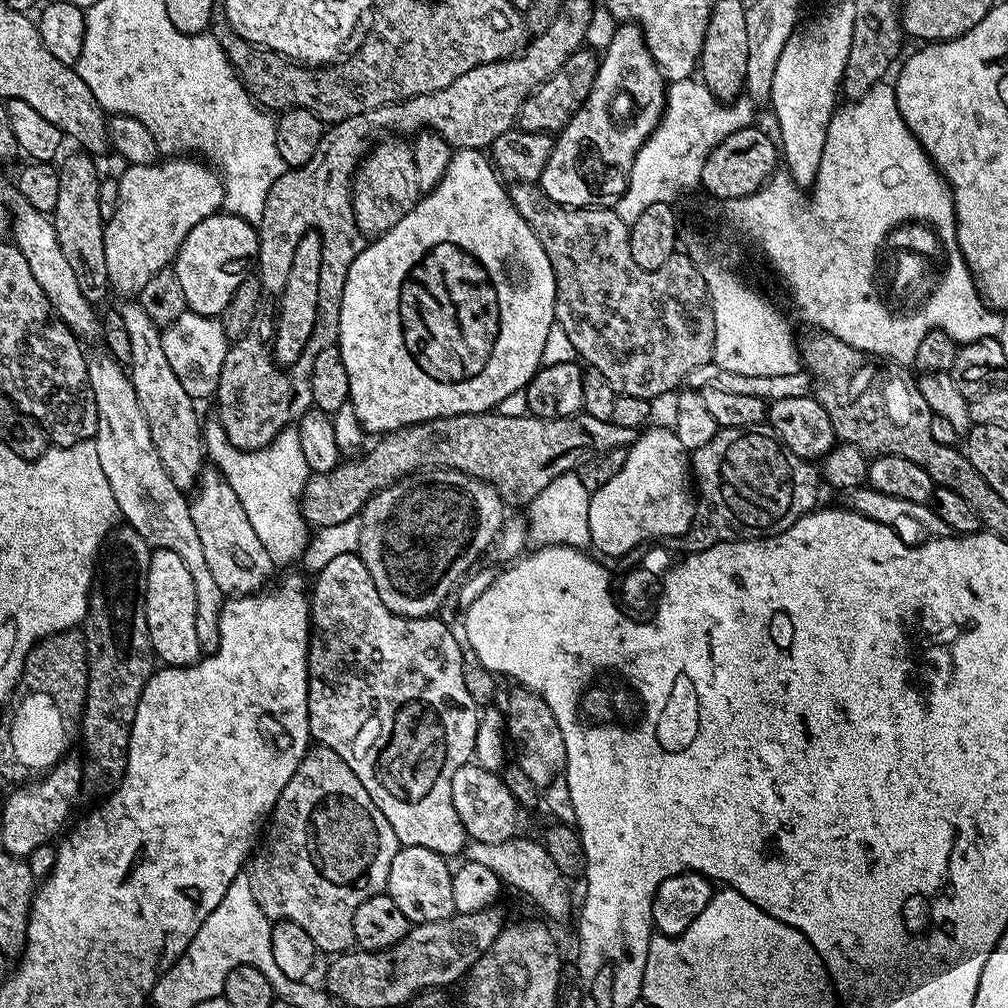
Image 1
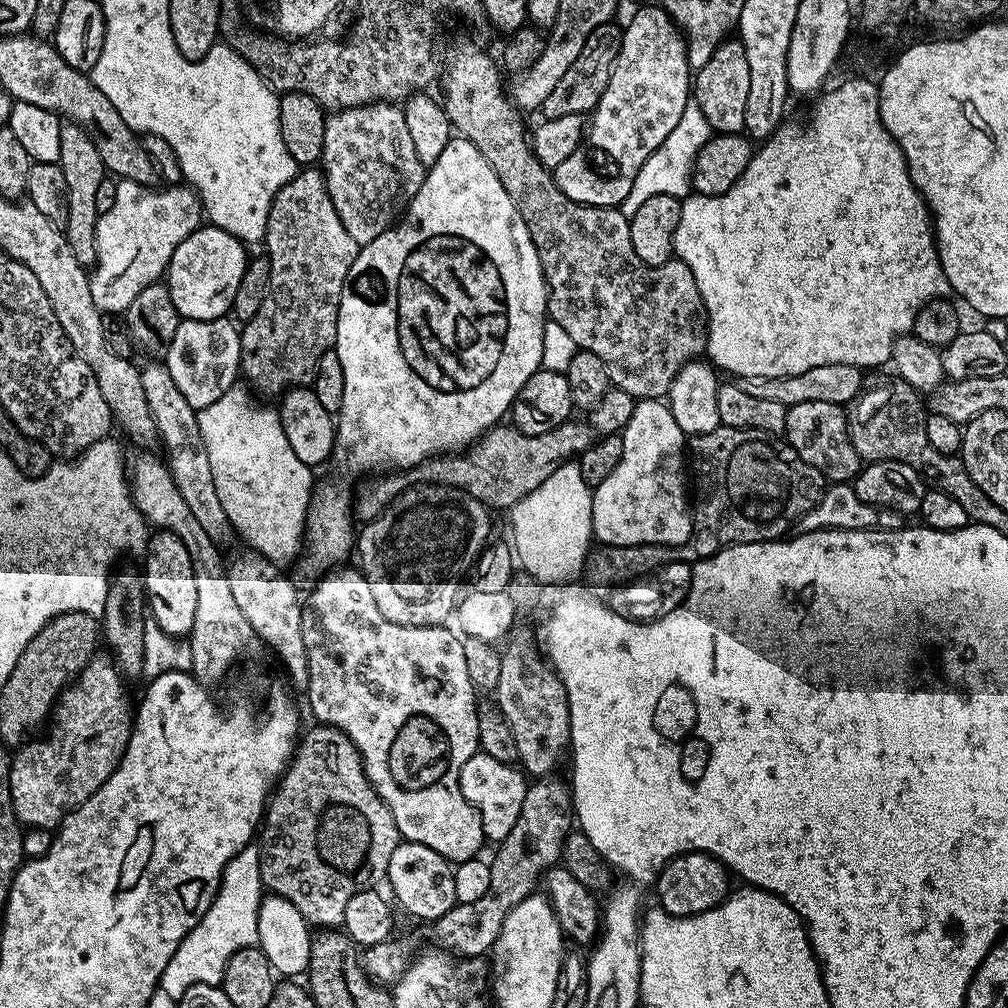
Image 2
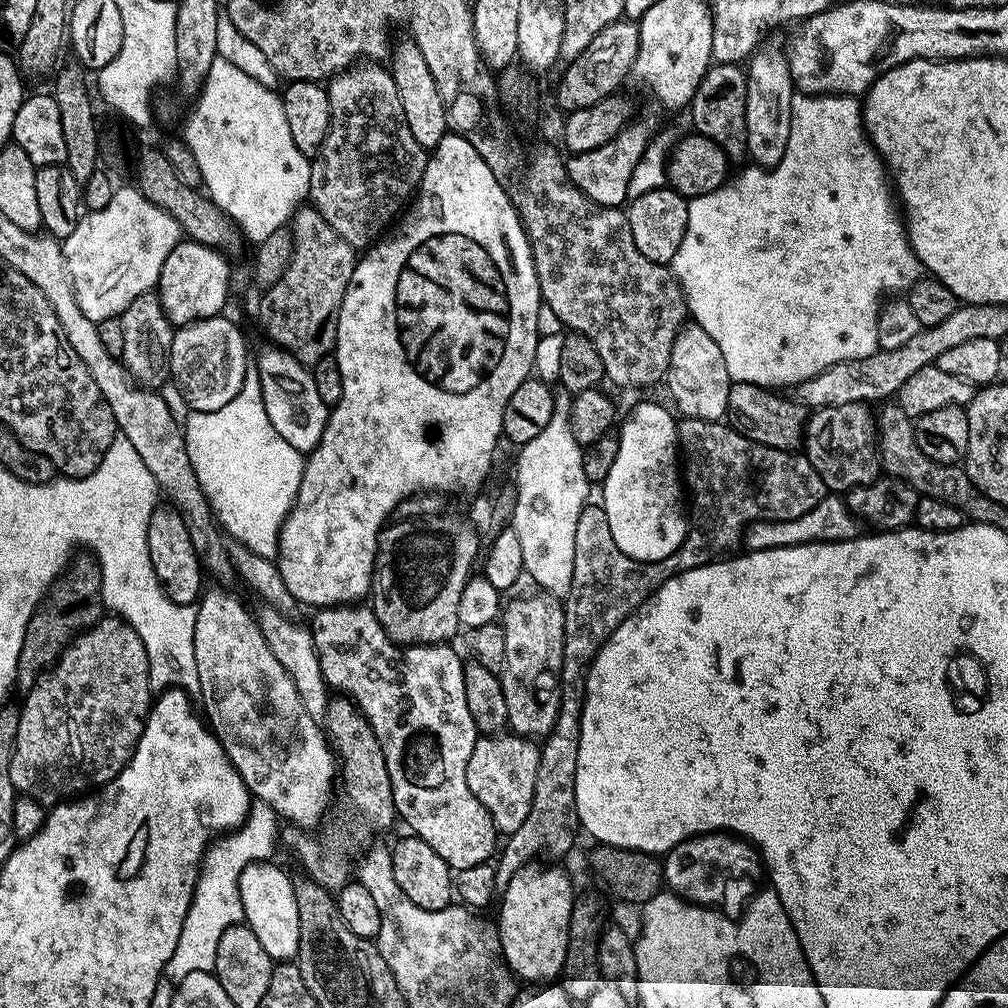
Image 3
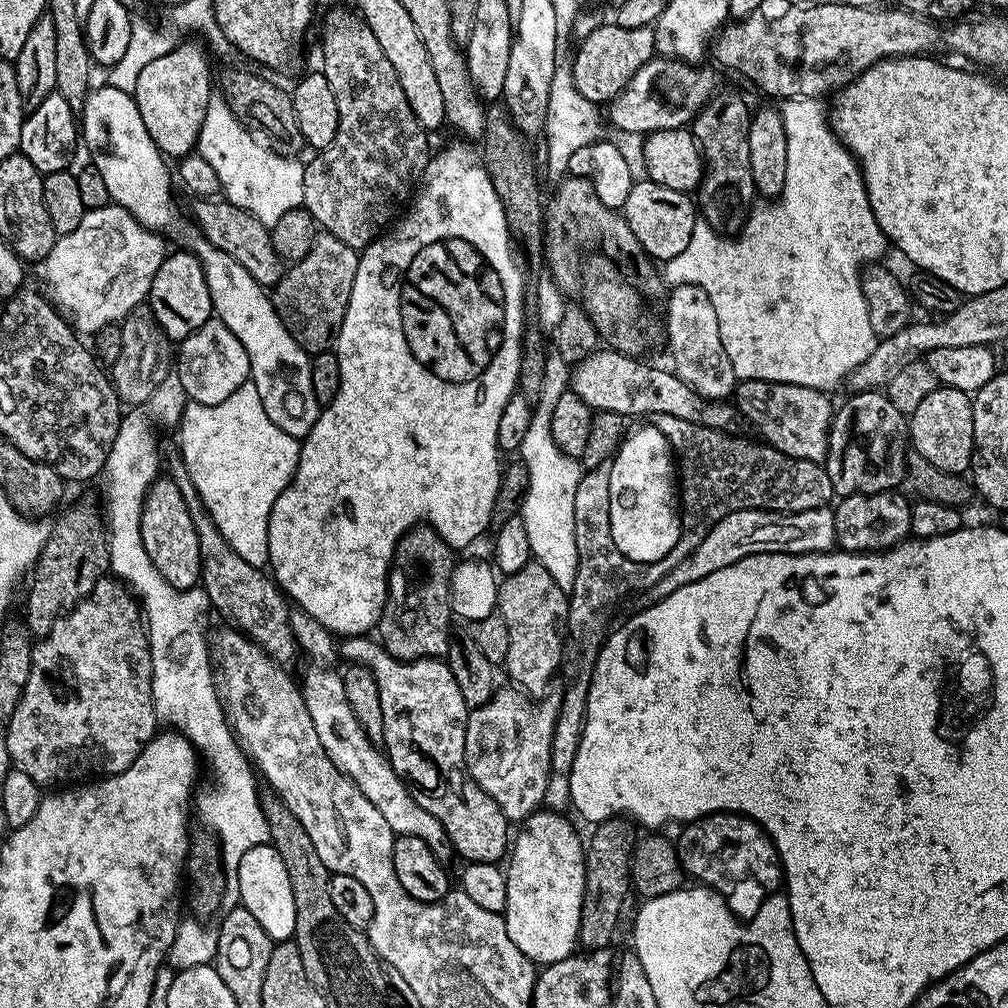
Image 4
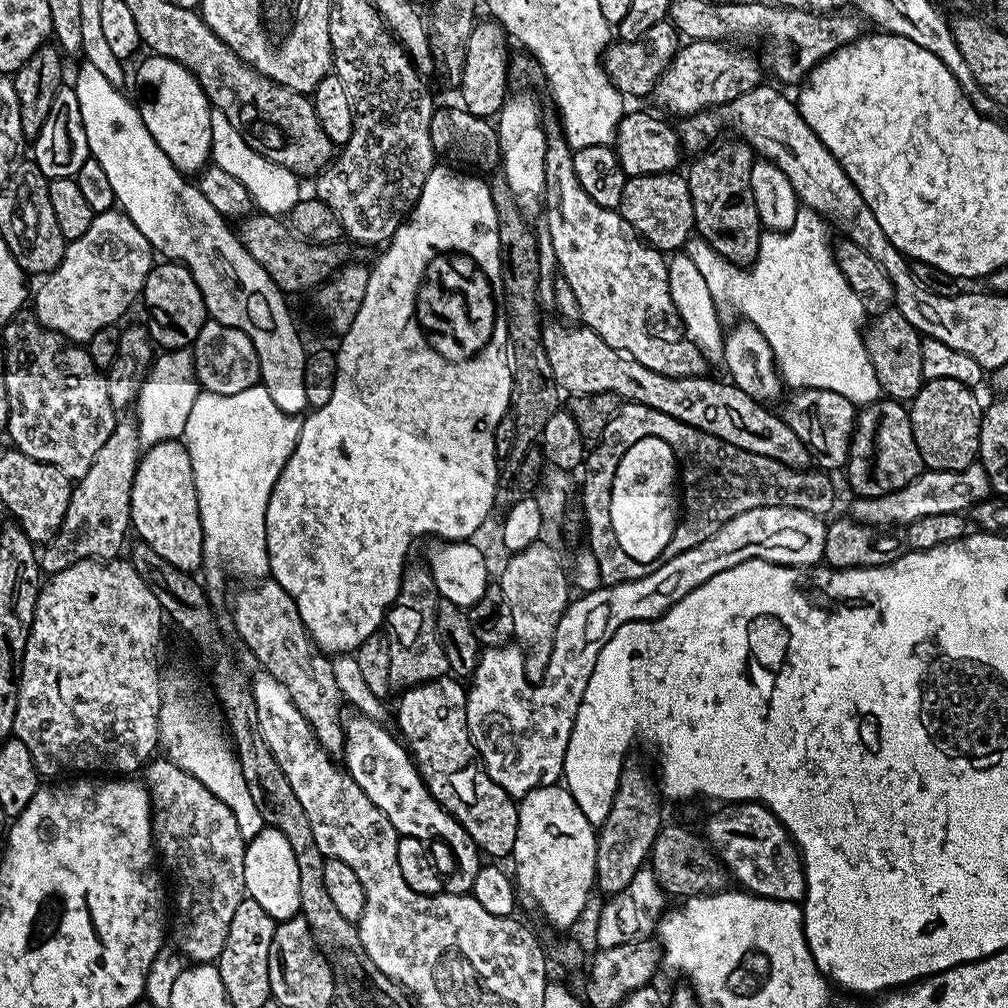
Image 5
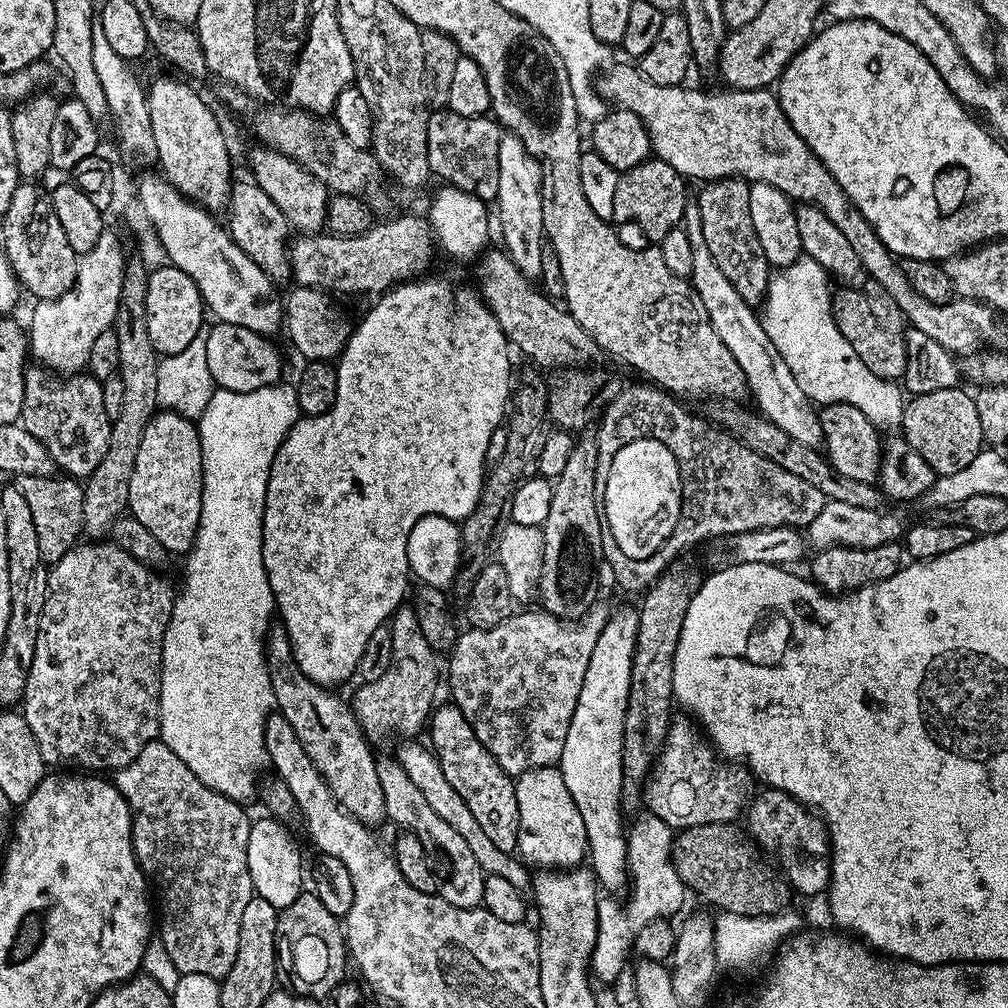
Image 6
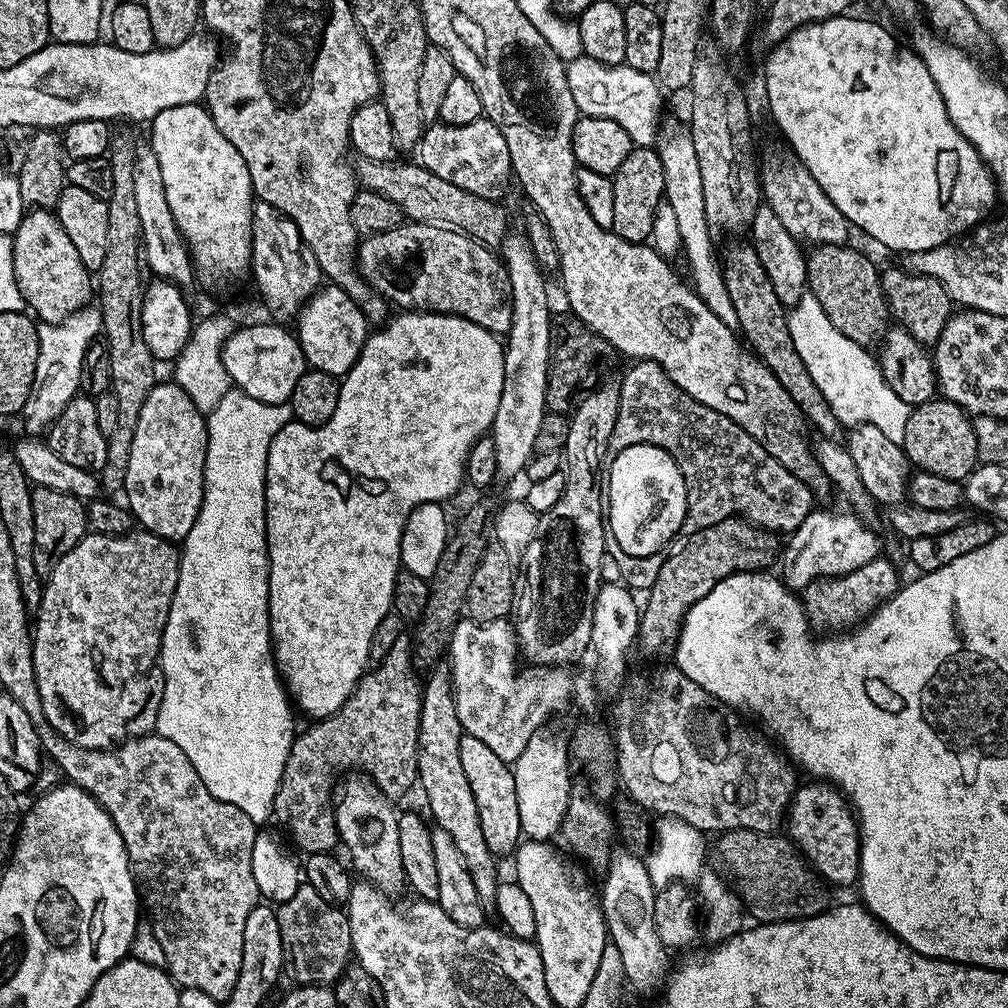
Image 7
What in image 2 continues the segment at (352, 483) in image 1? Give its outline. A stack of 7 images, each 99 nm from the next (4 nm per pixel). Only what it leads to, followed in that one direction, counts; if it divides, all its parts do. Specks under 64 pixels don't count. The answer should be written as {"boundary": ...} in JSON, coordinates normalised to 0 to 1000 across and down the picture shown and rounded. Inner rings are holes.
{"boundary":[[[565,415],[558,423],[542,431],[518,431],[507,420],[497,419],[484,426],[474,437],[451,450],[438,450],[421,456],[409,464],[389,466],[377,470],[374,476],[365,476],[351,492],[351,508],[364,518],[378,512],[405,484],[414,480],[434,480],[457,484],[462,490],[474,494],[485,505],[507,506],[516,496],[537,482],[542,474],[563,457],[570,457],[586,442],[589,430],[587,422],[578,416]]]}

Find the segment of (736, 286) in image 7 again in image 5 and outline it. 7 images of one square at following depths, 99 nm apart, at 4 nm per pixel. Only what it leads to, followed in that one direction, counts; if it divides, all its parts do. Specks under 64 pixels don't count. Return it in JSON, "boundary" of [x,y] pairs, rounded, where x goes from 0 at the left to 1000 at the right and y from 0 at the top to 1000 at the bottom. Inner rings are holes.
{"boundary":[[[726,137],[723,143],[713,143],[695,150],[688,158],[691,159],[684,165],[683,171],[681,170],[685,200],[688,204],[689,229],[693,237],[700,239],[713,254],[718,254],[724,261],[745,264],[752,256],[756,233],[752,208],[748,204],[748,188],[744,185],[744,169],[748,162],[748,152],[746,146],[733,137]]]}

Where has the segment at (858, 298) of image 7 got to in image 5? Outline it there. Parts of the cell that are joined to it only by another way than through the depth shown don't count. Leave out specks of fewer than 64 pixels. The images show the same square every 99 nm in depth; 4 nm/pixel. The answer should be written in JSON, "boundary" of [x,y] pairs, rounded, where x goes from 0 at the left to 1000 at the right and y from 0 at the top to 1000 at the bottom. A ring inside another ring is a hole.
{"boundary":[[[888,308],[873,310],[864,314],[856,326],[859,351],[863,351],[863,359],[867,363],[867,371],[873,380],[873,388],[880,396],[904,399],[917,381],[915,371],[915,336],[912,329],[895,315]]]}

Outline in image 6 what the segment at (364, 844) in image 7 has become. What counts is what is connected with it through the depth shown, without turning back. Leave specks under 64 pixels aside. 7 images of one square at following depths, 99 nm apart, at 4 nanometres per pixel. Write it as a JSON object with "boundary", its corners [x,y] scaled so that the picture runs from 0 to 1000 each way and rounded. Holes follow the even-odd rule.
{"boundary":[[[274,621],[264,632],[266,664],[274,692],[277,709],[288,716],[294,726],[296,736],[304,748],[313,757],[318,772],[325,777],[325,783],[337,796],[337,801],[353,813],[366,819],[382,816],[385,805],[383,792],[379,786],[379,776],[375,776],[374,751],[369,751],[370,739],[357,723],[357,717],[348,701],[332,690],[332,686],[322,680],[313,679],[296,661],[290,644],[290,634],[281,622]]]}

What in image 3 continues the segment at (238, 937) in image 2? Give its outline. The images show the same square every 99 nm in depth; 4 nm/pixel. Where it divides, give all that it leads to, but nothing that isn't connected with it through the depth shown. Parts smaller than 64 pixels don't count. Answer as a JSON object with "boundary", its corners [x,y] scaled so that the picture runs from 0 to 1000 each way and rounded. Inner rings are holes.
{"boundary":[[[251,793],[242,816],[207,836],[202,852],[198,854],[198,870],[185,915],[181,915],[181,927],[177,927],[177,938],[173,938],[173,946],[163,959],[166,971],[177,974],[185,970],[185,966],[210,964],[213,961],[216,931],[220,931],[228,919],[243,916],[240,891],[237,890],[237,869],[249,856],[271,852],[270,843],[274,837],[276,839],[274,816],[276,811],[273,804],[264,796]]]}

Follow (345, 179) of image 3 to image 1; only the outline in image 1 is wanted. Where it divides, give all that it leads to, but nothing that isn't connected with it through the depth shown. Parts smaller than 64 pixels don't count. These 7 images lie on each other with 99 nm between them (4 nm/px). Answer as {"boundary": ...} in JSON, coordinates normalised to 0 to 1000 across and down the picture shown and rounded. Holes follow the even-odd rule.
{"boundary":[[[387,137],[391,139],[378,138],[368,144],[368,150],[358,159],[349,178],[349,200],[351,204],[351,216],[355,228],[362,236],[375,236],[383,232],[417,197],[419,191],[415,185],[415,172],[411,166],[411,153],[406,140],[401,137]]]}

